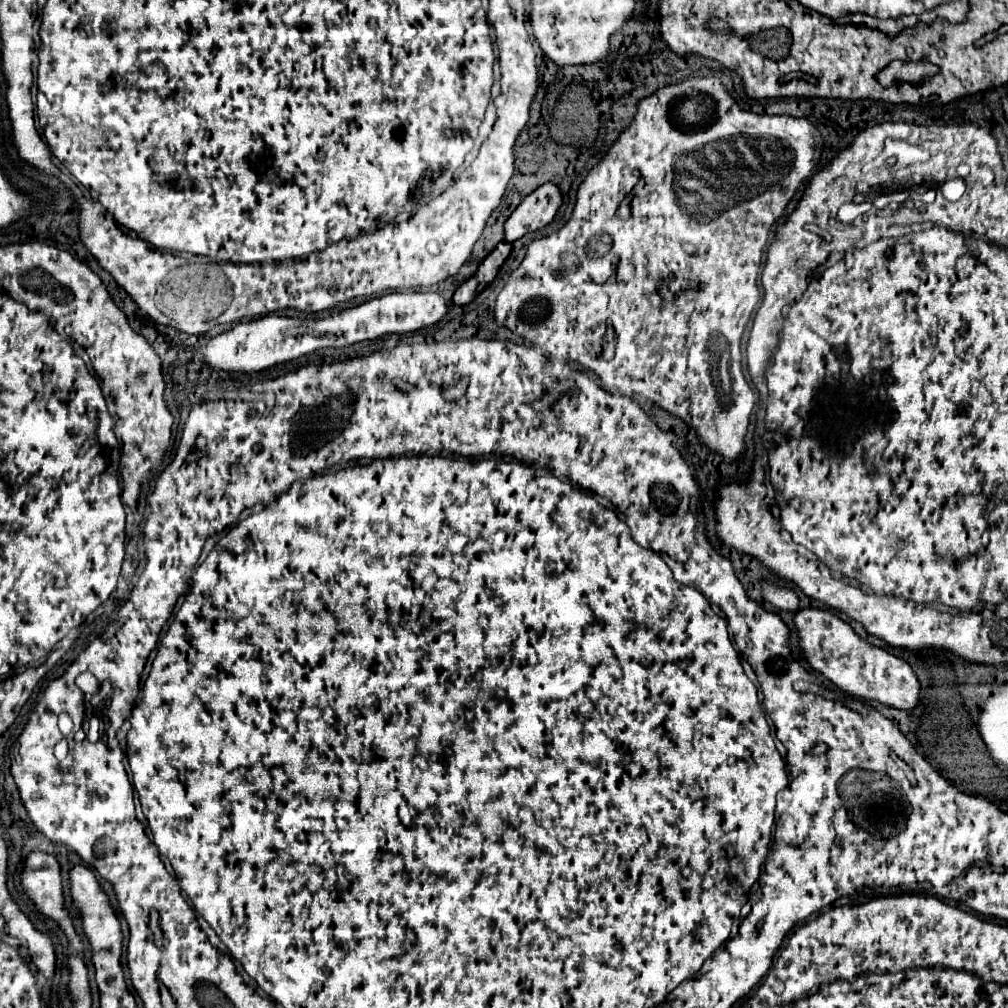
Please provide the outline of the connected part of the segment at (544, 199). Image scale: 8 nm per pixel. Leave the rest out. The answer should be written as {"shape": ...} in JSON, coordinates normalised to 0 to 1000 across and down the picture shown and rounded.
{"shape":[[[540,182],[532,189],[528,189],[506,213],[502,219],[502,239],[508,241],[522,231],[528,231],[536,225],[542,225],[550,219],[554,207],[558,203],[558,191],[550,182]]]}

